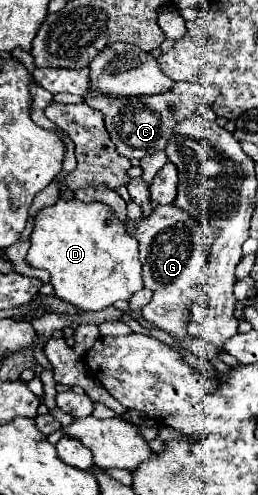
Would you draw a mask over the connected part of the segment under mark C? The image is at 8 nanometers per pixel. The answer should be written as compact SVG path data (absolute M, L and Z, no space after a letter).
M175 81L167 93L159 93L159 95L117 99L117 97L107 97L101 93L91 93L89 97L85 97L87 99L85 103L103 113L105 127L119 155L127 159L143 159L145 155L163 151L167 145L167 139L171 137L175 123L193 115L201 103L213 103L217 93L219 93L217 87L213 87L211 91L209 87L203 87L199 83Z

